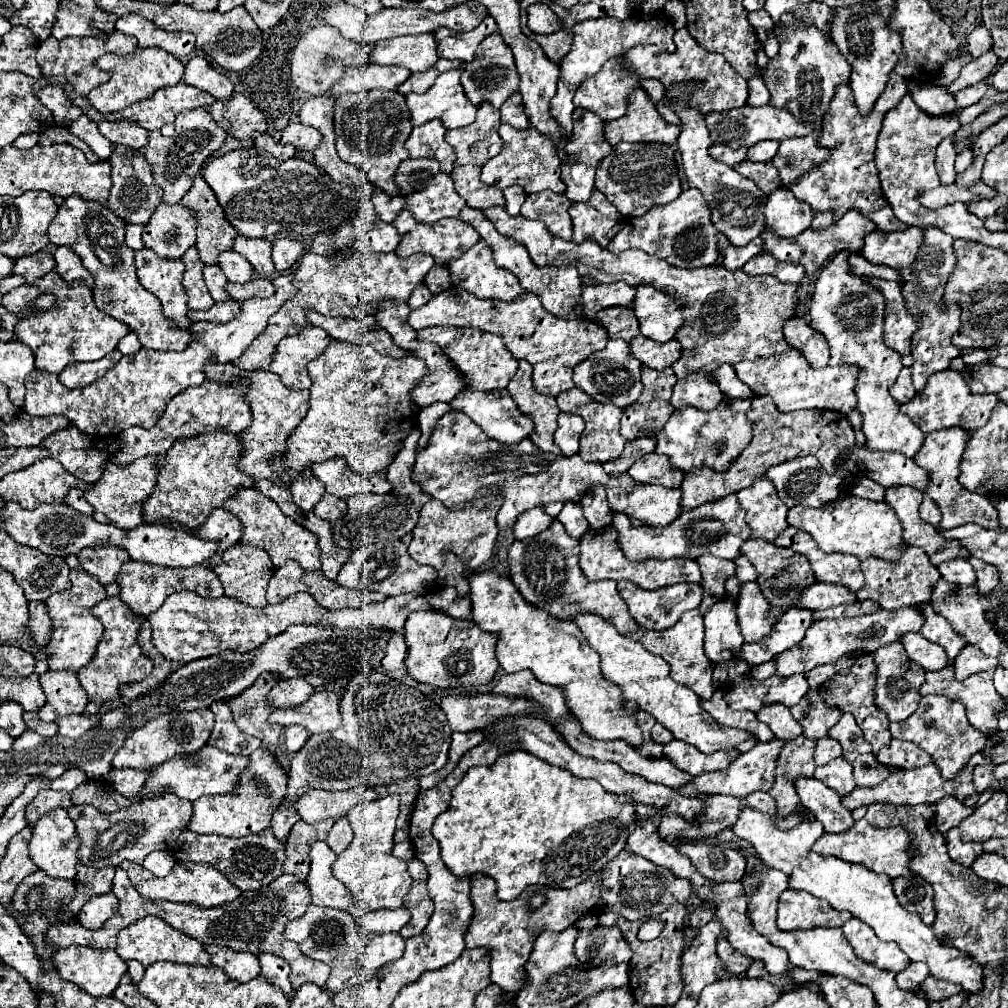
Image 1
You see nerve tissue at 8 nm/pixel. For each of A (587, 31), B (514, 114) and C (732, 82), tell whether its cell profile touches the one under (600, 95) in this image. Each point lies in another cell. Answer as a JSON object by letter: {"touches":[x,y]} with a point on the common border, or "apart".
{"A":{"touches":[591,75]},"B":"apart","C":{"touches":[631,67]}}

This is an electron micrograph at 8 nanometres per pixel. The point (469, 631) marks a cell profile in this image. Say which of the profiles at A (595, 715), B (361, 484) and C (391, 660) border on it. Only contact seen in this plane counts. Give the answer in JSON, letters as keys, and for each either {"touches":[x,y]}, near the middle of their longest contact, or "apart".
{"A":{"touches":[489,632]},"B":"apart","C":{"touches":[406,649]}}

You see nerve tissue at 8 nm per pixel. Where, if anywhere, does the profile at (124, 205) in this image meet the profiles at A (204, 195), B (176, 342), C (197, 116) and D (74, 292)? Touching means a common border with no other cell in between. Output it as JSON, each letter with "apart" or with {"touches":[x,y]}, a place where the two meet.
{"A":"apart","B":{"touches":[115,214]},"C":{"touches":[152,175]},"D":"apart"}

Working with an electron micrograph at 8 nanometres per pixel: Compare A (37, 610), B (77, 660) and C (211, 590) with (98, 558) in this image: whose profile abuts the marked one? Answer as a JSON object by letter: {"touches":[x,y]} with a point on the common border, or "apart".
{"A":"apart","B":{"touches":[94,576]},"C":{"touches":[120,569]}}

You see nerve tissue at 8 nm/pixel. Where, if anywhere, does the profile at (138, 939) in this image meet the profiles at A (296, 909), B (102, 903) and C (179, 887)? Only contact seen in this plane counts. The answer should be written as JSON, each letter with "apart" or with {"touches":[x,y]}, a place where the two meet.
{"A":{"touches":[166,923]},"B":"apart","C":"apart"}

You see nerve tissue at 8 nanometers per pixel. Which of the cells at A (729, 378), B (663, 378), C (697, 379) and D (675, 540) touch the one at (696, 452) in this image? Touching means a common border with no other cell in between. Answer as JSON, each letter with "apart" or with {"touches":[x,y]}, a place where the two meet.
{"A":{"touches":[738,397]},"B":{"touches":[666,422]},"C":{"touches":[700,408]},"D":"apart"}

